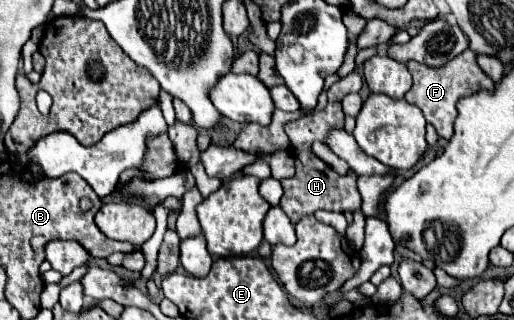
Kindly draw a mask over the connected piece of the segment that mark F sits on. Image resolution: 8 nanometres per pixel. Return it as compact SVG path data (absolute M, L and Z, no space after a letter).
M470 48L440 68L430 68L426 64L408 62L408 70L414 78L414 84L406 92L406 102L418 106L424 112L426 122L436 128L440 138L446 138L446 140L450 140L454 134L456 102L464 96L476 94L476 90L488 90L488 92L494 90L494 82L480 70L480 66L476 64L476 54Z

